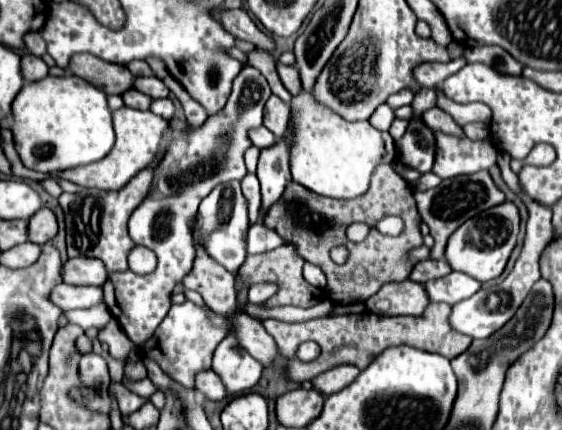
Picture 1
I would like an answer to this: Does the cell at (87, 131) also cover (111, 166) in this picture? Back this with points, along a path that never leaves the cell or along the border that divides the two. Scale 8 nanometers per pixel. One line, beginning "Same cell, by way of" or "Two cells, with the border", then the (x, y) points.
Two cells, with the border (51, 173), (97, 163), (109, 155), (116, 140), (112, 123), (112, 111)

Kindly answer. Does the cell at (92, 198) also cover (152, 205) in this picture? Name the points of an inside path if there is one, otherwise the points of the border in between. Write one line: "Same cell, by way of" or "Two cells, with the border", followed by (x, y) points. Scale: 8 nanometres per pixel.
Two cells, with the border (128, 230), (129, 218), (138, 208), (138, 205), (141, 205), (142, 201), (145, 200), (146, 193), (149, 193), (150, 185), (153, 183), (154, 178)

